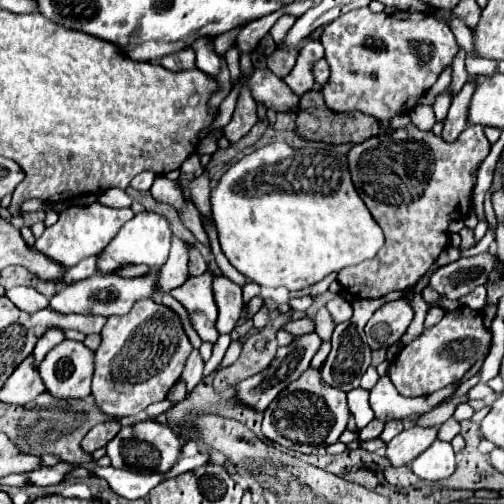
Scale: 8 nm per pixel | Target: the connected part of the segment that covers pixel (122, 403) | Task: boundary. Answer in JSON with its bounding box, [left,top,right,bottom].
[93,299,193,417]

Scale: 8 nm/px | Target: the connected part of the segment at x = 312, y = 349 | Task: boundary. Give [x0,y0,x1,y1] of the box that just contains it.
[237,333,321,411]

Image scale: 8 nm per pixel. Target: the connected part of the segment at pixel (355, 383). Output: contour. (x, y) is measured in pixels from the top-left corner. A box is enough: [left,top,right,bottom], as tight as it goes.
[321,290,406,393]

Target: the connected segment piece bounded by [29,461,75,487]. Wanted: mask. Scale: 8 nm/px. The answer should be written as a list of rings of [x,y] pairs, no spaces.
[[[59,461],[57,465],[51,465],[51,467],[41,467],[41,469],[35,469],[29,473],[29,479],[33,485],[39,485],[39,487],[47,487],[47,485],[57,485],[57,483],[63,483],[65,475],[73,469],[75,465],[73,463],[65,463],[65,461]]]

